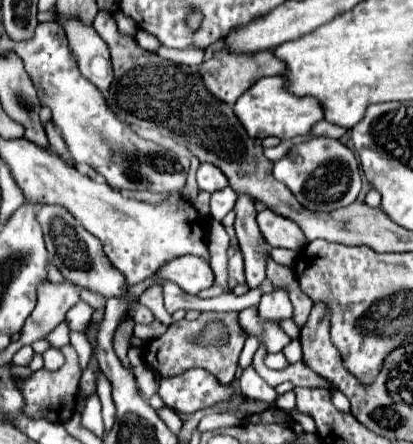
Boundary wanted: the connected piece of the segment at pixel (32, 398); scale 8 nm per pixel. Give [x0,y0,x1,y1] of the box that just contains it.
[16,345,80,423]

